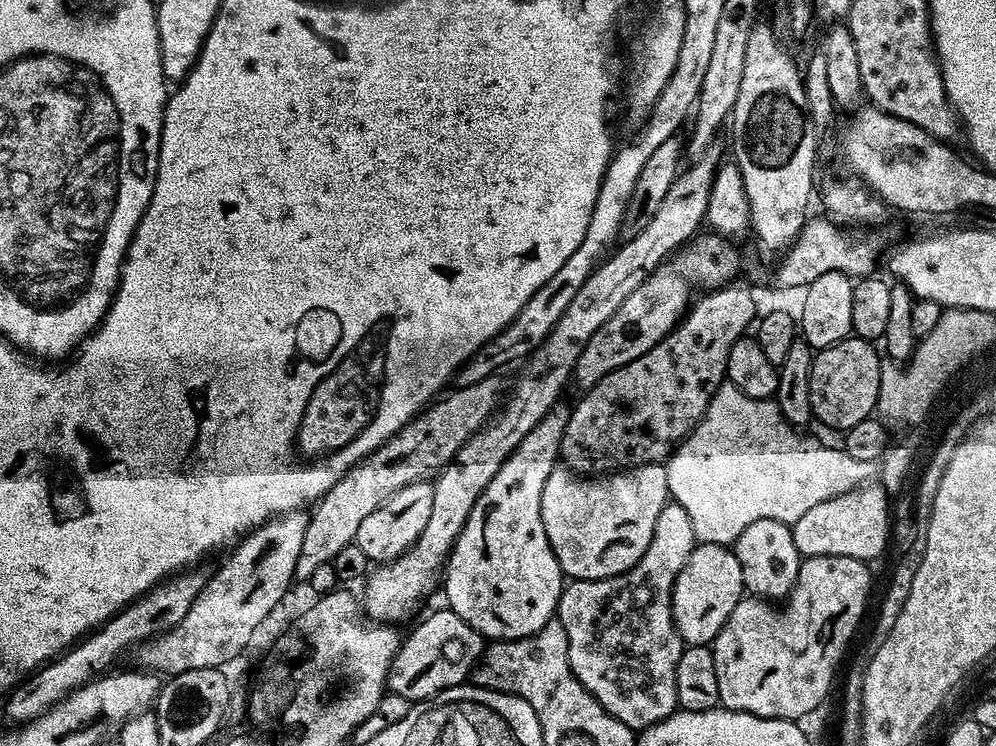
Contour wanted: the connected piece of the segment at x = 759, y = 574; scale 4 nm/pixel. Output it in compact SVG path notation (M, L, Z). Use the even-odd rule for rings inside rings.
M777 520L750 522L742 534L738 534L734 545L738 566L742 566L744 587L753 597L769 602L780 602L791 592L798 578L801 555L794 546L791 527Z

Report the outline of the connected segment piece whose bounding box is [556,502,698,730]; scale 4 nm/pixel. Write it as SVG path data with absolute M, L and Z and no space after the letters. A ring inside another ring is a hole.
M670 502L662 514L658 514L658 522L654 522L654 534L650 546L646 546L646 554L642 554L630 570L601 580L569 579L560 595L556 616L566 630L570 670L574 670L578 682L598 698L605 710L633 730L654 726L677 711L674 674L686 645L674 626L672 591L678 574L686 566L686 558L690 558L697 543L690 514L686 514L682 506Z

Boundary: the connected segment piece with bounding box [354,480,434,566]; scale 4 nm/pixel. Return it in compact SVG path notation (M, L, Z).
M419 480L404 486L398 494L390 494L390 498L386 498L386 502L382 502L382 506L365 518L362 526L358 526L354 541L358 550L362 550L362 554L366 554L369 562L376 566L398 559L406 549L414 546L422 530L426 530L426 521L430 519L433 506L434 490L428 480Z

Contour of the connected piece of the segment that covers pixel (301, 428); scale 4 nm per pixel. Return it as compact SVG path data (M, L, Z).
M382 335L365 339L310 394L298 420L295 447L304 458L319 458L349 444L372 423L378 411L384 379L386 340Z

